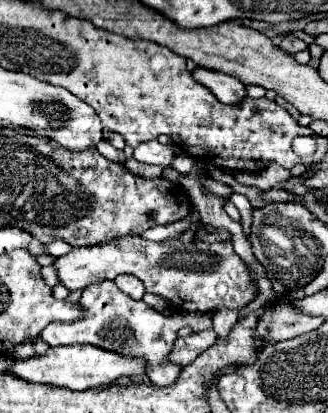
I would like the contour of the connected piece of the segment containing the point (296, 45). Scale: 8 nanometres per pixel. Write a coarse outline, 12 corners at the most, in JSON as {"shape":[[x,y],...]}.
{"shape":[[287,36],[281,40],[279,48],[297,54],[307,50],[303,40],[295,36]]}

